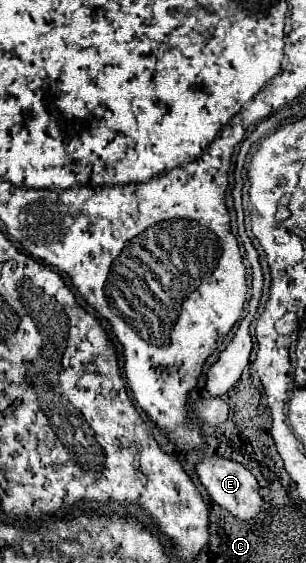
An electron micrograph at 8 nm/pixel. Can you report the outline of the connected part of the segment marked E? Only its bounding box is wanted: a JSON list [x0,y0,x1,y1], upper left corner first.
[195,455,263,521]

